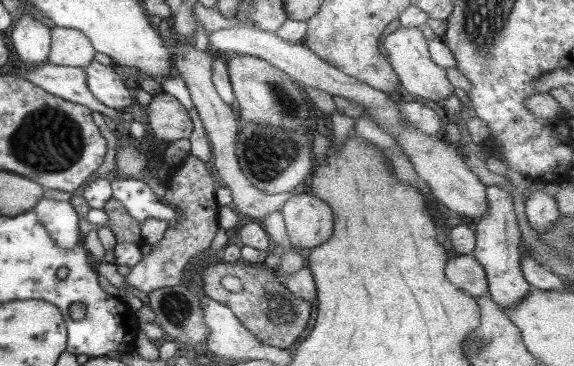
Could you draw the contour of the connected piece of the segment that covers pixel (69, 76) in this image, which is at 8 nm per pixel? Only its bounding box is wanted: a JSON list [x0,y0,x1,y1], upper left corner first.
[19,62,123,123]

